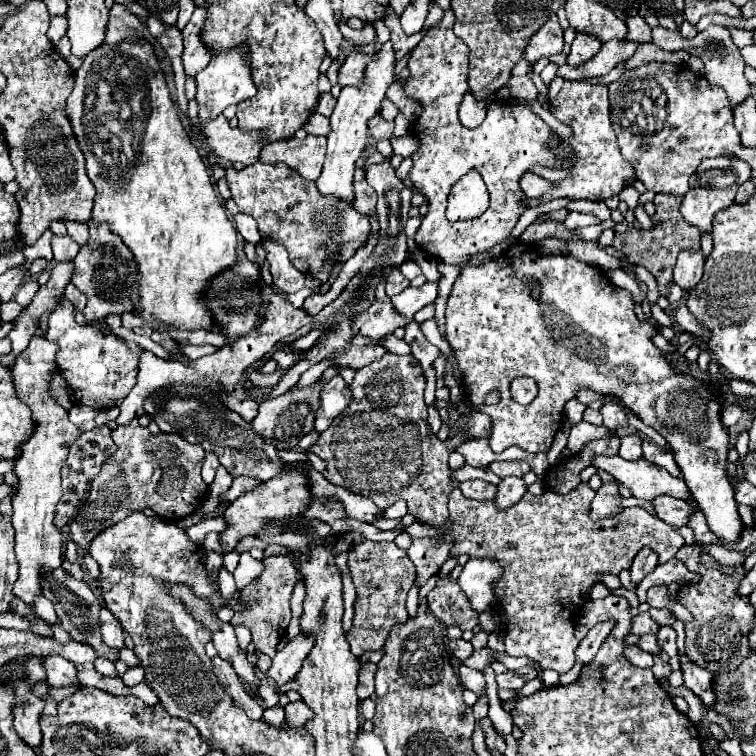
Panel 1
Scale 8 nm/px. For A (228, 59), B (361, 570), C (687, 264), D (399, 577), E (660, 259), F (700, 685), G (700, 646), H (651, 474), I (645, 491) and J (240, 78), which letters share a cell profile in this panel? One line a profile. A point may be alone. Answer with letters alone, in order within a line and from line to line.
A J
B D
C
E
F
G
H I

